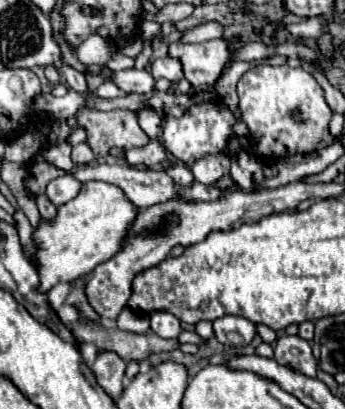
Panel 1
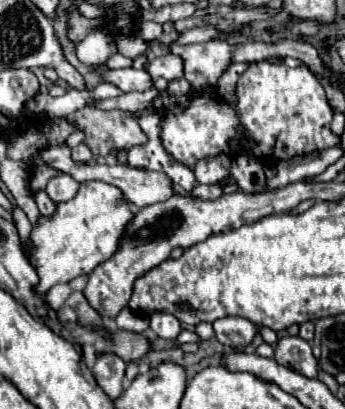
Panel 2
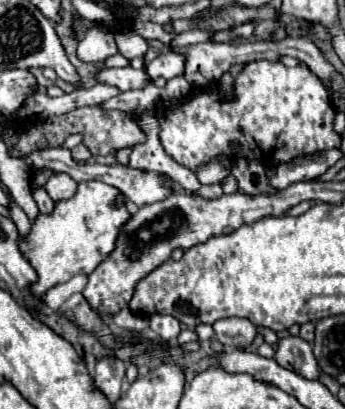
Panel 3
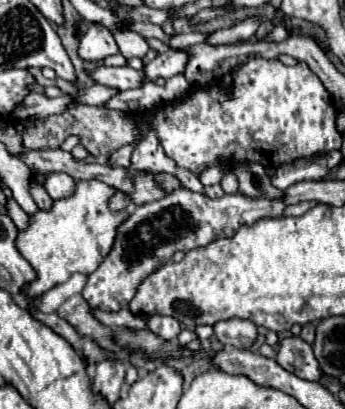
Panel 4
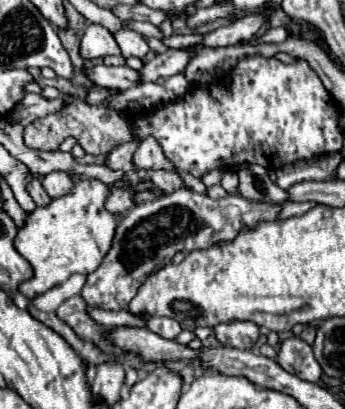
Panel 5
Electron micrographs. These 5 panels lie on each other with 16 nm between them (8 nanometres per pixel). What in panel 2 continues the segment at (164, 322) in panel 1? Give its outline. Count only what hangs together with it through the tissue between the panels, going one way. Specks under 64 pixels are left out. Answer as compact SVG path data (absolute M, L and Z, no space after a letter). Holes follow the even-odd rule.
M154 312L150 316L150 330L166 340L176 340L176 336L180 334L180 322L176 316L172 314L164 314L164 312Z

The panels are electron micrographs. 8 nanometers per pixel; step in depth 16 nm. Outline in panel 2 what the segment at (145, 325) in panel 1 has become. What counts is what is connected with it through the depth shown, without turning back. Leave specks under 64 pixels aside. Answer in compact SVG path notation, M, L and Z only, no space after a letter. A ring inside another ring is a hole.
M124 308L124 310L114 318L114 324L116 324L120 330L128 330L128 332L136 332L136 334L146 332L148 326L150 326L148 316L134 314L130 308Z

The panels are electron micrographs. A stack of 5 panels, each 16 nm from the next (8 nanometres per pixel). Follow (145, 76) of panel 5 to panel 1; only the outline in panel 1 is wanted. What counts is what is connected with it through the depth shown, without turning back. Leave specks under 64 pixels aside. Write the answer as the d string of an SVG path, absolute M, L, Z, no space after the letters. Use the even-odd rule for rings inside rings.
M164 56L164 58L154 60L152 66L150 66L150 72L152 72L152 76L154 76L156 80L158 80L158 78L166 78L166 80L170 80L170 82L180 82L180 80L184 78L180 60L170 58L170 56Z

